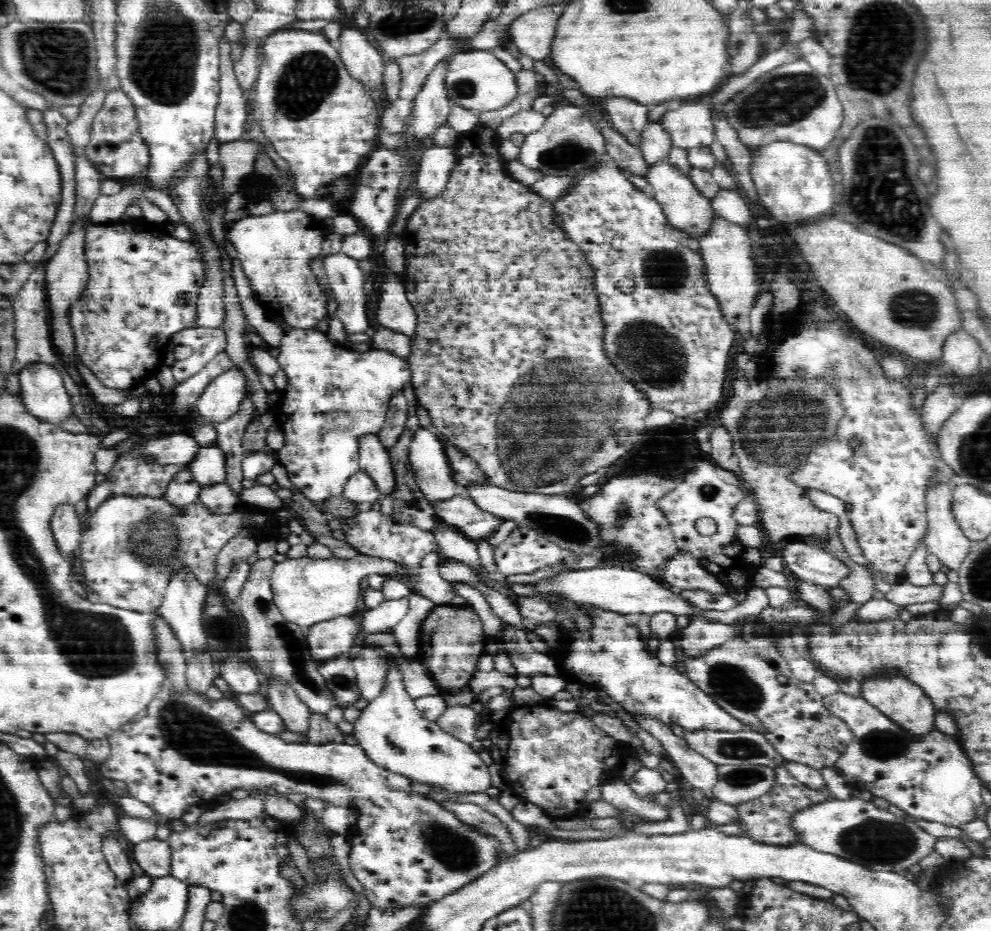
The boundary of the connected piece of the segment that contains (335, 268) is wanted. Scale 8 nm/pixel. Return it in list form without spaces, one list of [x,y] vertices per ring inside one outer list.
[[[339,251],[324,256],[322,267],[328,288],[339,302],[335,316],[342,321],[344,334],[348,337],[352,336],[352,333],[365,331],[368,327],[366,294],[362,288],[365,281],[358,261]]]

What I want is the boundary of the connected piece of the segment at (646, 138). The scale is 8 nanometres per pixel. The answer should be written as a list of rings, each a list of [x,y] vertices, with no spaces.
[[[652,123],[644,127],[639,135],[639,144],[636,146],[650,168],[658,162],[666,161],[673,148],[668,134],[658,123]]]

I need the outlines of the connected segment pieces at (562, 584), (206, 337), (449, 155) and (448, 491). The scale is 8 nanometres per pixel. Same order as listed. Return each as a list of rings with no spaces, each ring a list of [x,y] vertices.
[[[600,564],[598,567],[589,569],[567,571],[551,581],[540,581],[538,584],[546,590],[553,590],[556,594],[567,596],[570,600],[593,604],[614,612],[648,613],[650,615],[666,612],[676,616],[696,618],[698,612],[708,610],[700,609],[693,602],[682,598],[681,593],[676,594],[670,588],[660,585],[659,581],[653,579],[651,575],[626,566]]]
[[[200,326],[180,331],[172,336],[172,345],[185,344],[192,348],[192,354],[183,360],[176,360],[171,366],[177,383],[200,372],[218,353],[224,353],[227,336],[221,326]]]
[[[427,142],[424,149],[418,163],[418,182],[414,190],[421,190],[425,193],[424,198],[430,199],[440,195],[444,190],[449,171],[457,157],[452,149],[443,145]]]
[[[419,429],[414,434],[409,451],[409,461],[418,489],[434,513],[440,501],[465,496],[465,491],[454,484],[450,477],[448,461],[432,429]]]

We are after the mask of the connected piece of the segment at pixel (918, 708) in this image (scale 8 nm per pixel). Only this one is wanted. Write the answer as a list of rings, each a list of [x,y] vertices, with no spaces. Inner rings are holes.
[[[878,678],[861,684],[861,696],[867,700],[874,708],[878,709],[884,716],[888,717],[895,725],[906,730],[912,737],[925,737],[927,734],[936,731],[934,725],[934,707],[930,704],[930,699],[922,696],[916,686],[911,686],[904,678]]]

